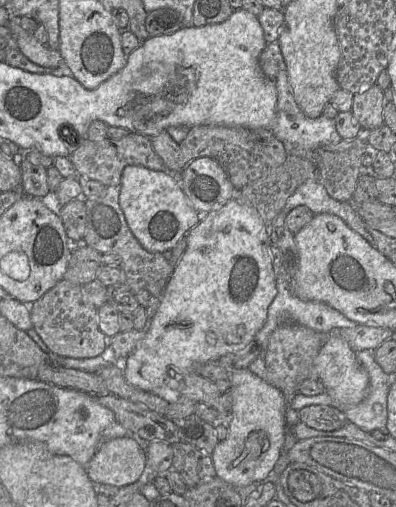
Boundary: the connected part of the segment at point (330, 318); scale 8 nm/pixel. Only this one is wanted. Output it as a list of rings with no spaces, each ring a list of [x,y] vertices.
[[[280,265],[280,269],[274,270],[277,295],[271,302],[267,310],[267,318],[264,325],[256,333],[254,343],[258,347],[258,356],[254,359],[248,366],[249,371],[254,373],[259,378],[264,381],[268,381],[268,373],[265,367],[265,354],[268,347],[268,341],[271,333],[284,322],[294,322],[302,326],[308,327],[322,335],[327,335],[328,333],[338,333],[342,328],[351,328],[358,325],[354,321],[348,319],[342,313],[336,309],[330,307],[329,305],[318,302],[318,301],[306,301],[297,297],[293,293],[292,284]]]

